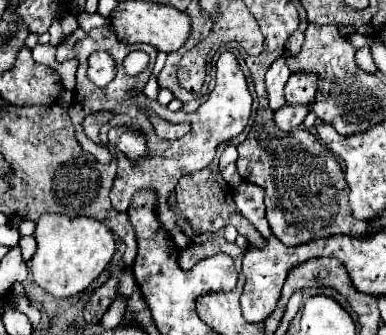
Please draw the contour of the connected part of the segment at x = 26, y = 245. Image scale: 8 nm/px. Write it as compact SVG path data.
M22 236L20 238L20 248L22 248L22 256L26 262L30 262L34 250L36 250L36 242L34 242L34 236Z

